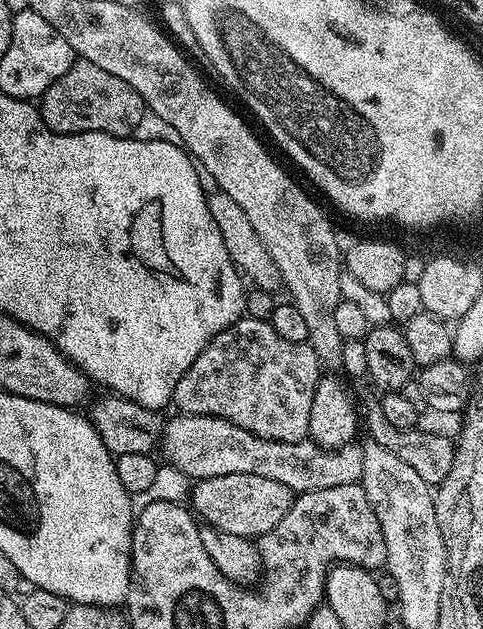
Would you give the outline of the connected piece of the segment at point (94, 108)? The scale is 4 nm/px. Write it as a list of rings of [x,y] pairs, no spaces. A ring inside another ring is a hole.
[[[75,58],[73,65],[64,73],[64,77],[51,85],[40,96],[42,119],[61,135],[79,135],[95,131],[108,133],[121,139],[133,136],[136,125],[148,113],[148,108],[140,93],[128,85],[128,81],[120,81],[120,77],[108,73],[108,69],[100,69],[100,65],[92,65],[92,61]]]

